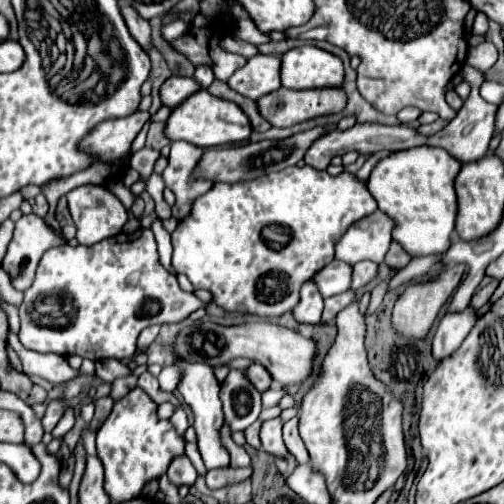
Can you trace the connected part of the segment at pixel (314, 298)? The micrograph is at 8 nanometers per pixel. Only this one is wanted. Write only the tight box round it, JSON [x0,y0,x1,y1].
[293,281,323,325]

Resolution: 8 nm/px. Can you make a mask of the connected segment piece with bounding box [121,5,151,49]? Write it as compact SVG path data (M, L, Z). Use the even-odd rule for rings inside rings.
M121 5L121 15L123 15L133 39L143 49L151 49L151 27L149 27L149 21L143 19L131 5Z

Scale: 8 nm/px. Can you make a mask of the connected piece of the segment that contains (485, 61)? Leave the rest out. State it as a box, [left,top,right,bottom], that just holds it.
[465,41,499,71]

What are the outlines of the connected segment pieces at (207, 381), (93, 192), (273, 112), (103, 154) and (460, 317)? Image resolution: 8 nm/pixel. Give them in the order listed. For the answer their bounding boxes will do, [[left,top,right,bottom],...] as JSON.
[[173,357,229,469],[67,183,129,245],[257,89,347,127],[83,111,151,161],[433,303,479,359]]

